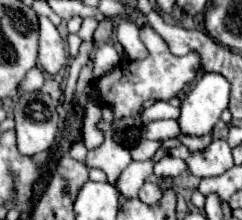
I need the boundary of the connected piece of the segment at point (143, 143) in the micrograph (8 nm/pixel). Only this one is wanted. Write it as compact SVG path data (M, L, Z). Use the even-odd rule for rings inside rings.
M142 138L142 140L138 140L138 144L132 146L130 154L134 160L150 160L158 148L160 148L160 142L152 142L152 140Z

